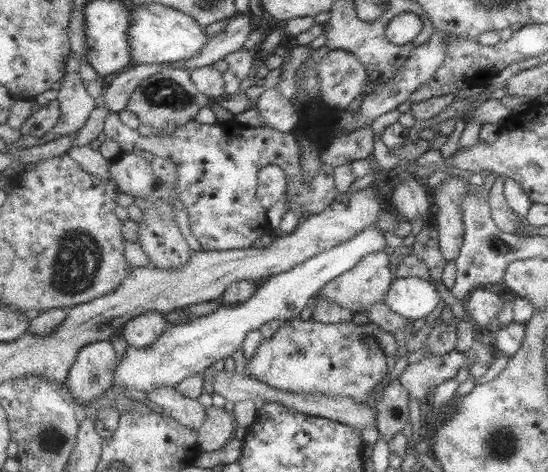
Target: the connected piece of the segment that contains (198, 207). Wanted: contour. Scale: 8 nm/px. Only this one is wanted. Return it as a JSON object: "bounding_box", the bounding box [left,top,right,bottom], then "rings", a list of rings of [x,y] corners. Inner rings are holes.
{"bounding_box":[105,113,303,251],"rings":[[[109,113],[105,118],[105,137],[116,140],[123,152],[135,153],[147,151],[155,157],[170,158],[175,163],[178,172],[176,180],[179,200],[188,211],[188,224],[192,235],[200,243],[203,251],[228,251],[251,248],[257,238],[263,234],[274,235],[278,233],[269,224],[267,219],[267,209],[261,204],[258,197],[258,176],[259,171],[267,165],[279,165],[291,178],[295,178],[293,190],[301,190],[303,165],[301,163],[301,147],[293,133],[278,132],[270,127],[251,128],[251,138],[243,140],[241,136],[249,134],[245,128],[237,128],[237,136],[231,138],[223,126],[214,124],[199,124],[199,122],[189,122],[174,135],[157,135],[155,137],[140,136],[137,130],[130,130],[119,121],[117,113]]]}

